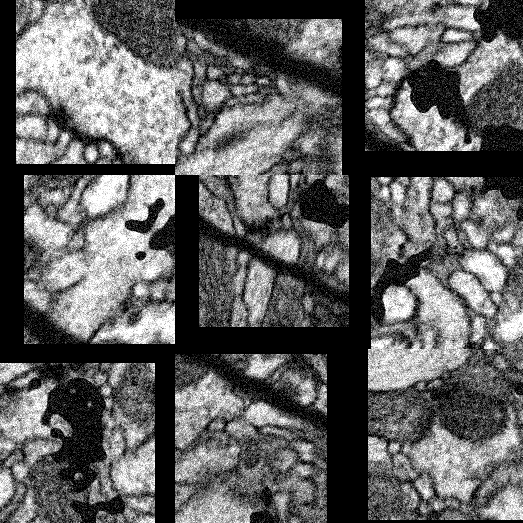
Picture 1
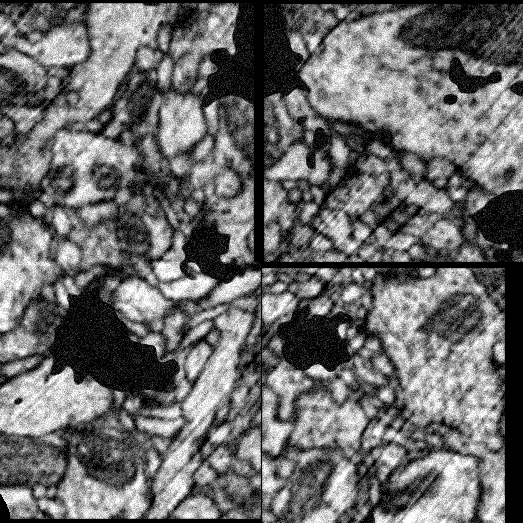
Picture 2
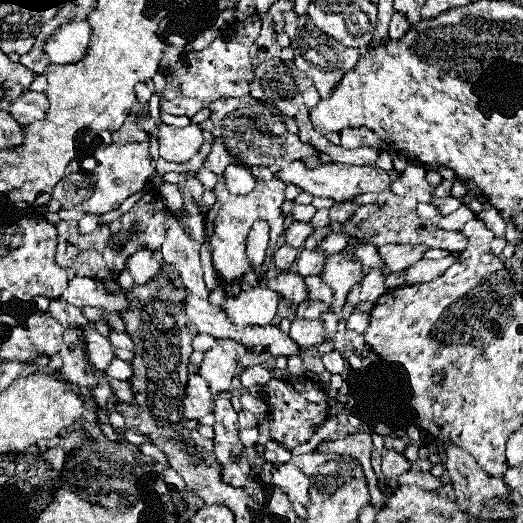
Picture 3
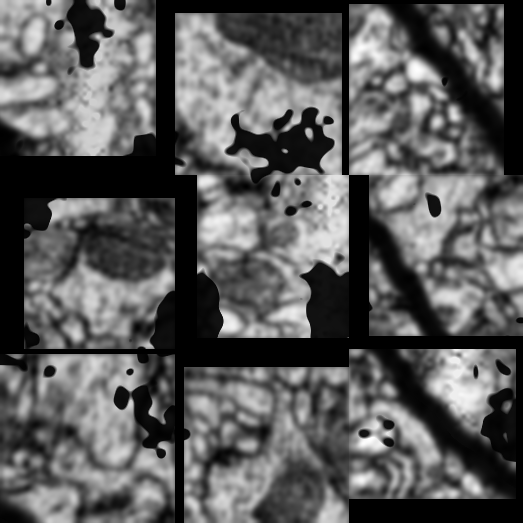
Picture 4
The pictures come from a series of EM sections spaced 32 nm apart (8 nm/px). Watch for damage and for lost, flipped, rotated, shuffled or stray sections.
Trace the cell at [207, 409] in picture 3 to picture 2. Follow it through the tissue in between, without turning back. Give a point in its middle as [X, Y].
[197, 359]

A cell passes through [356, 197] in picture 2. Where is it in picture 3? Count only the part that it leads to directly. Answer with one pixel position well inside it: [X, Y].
[342, 213]

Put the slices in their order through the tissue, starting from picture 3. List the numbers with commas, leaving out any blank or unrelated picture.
3, 1, 4, 2

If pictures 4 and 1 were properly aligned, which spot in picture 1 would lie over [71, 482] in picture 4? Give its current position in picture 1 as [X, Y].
[299, 94]

